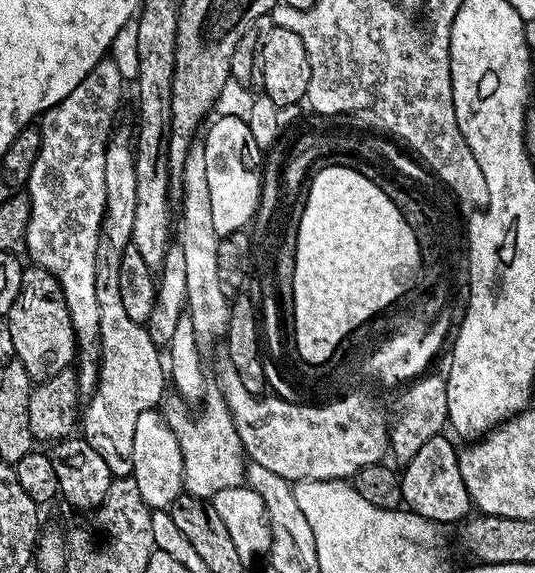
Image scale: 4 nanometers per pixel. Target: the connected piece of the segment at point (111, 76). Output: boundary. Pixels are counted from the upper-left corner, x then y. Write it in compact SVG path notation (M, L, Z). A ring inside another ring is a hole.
M115 60L99 61L54 107L50 107L39 118L40 150L38 159L30 171L26 196L30 207L30 219L24 232L23 244L28 245L32 265L41 265L58 279L70 311L72 326L76 332L78 346L78 380L80 392L90 395L96 390L96 379L100 375L100 316L98 315L98 291L96 290L96 260L100 254L100 229L104 225L106 211L106 153L107 144L114 132L112 120L120 109L120 96L124 93L126 79L120 73Z

